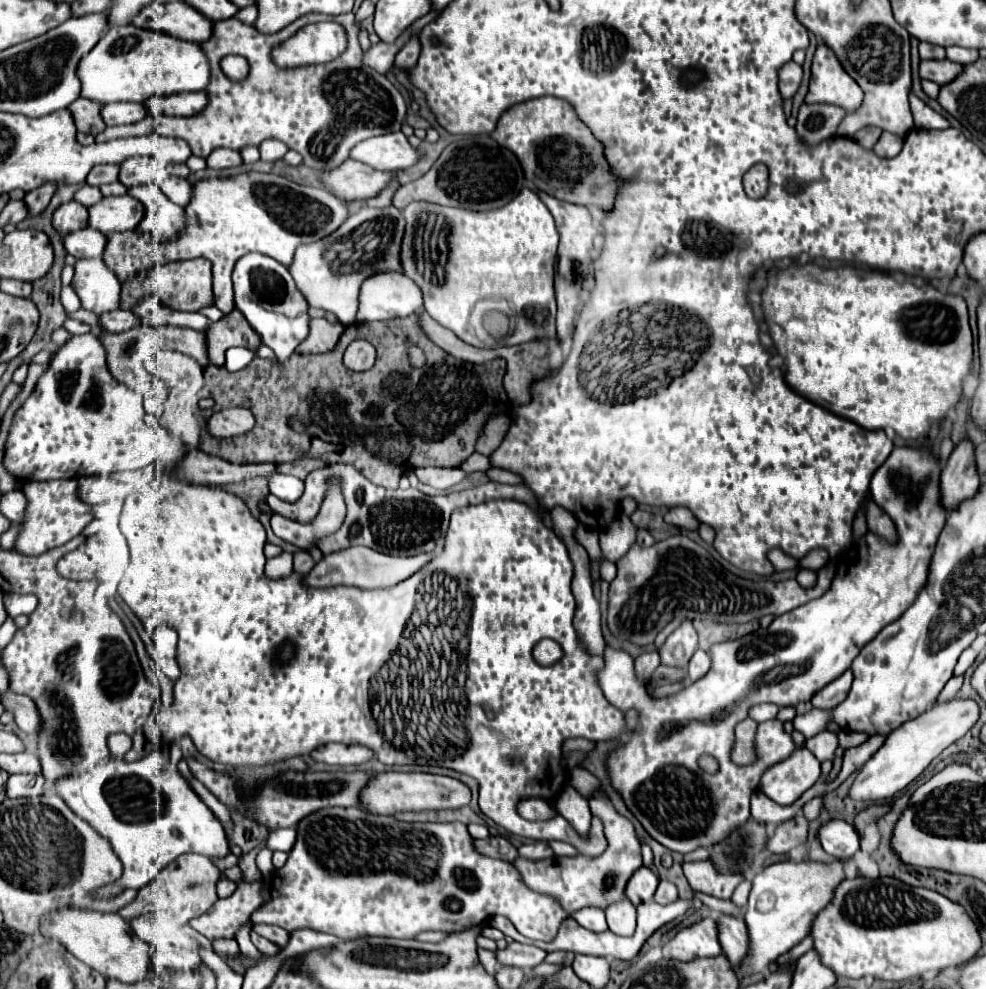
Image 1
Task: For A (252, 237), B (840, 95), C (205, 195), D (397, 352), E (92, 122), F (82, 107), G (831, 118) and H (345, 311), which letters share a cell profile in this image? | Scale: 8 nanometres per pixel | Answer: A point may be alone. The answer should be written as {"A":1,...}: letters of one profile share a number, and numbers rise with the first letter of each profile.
{"A":1,"B":2,"C":1,"D":3,"E":4,"F":4,"G":5,"H":6}

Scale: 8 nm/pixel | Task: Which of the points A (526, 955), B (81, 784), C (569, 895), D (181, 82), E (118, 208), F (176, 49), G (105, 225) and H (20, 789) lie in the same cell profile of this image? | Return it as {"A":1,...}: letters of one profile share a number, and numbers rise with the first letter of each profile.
{"A":1,"B":2,"C":3,"D":4,"E":5,"F":4,"G":5,"H":6}

